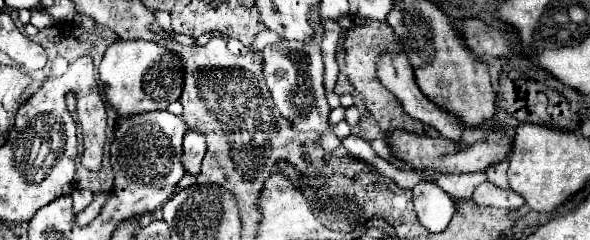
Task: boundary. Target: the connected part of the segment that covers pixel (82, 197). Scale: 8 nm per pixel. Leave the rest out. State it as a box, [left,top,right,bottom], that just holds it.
[72,190,92,212]

